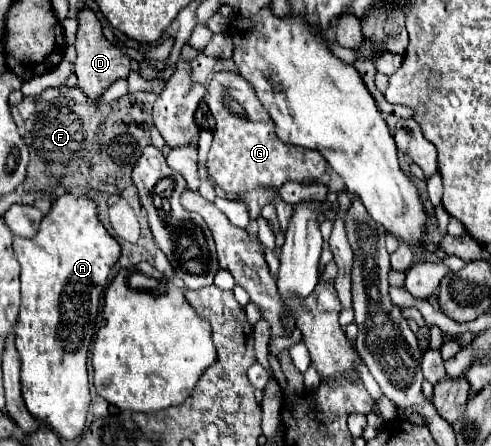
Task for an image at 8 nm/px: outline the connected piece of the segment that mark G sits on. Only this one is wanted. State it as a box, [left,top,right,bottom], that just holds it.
[205,70,327,220]

